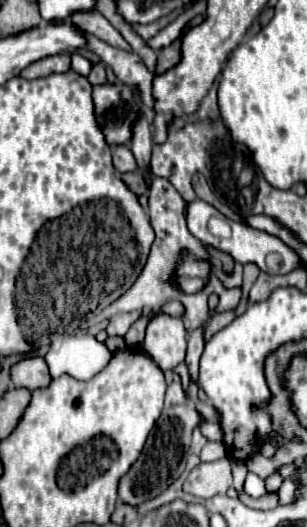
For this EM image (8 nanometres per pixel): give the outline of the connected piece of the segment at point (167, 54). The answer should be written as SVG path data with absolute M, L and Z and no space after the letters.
M176 39L170 47L164 47L158 53L158 61L156 61L156 69L154 75L162 75L164 71L168 71L170 67L174 67L180 61L180 39Z

